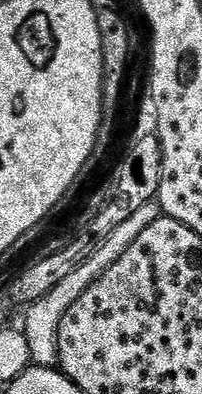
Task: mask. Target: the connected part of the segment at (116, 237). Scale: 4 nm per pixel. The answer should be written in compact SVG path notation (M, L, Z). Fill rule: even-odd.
M157 202L144 205L144 209L139 209L137 213L132 213L132 217L128 217L128 221L123 221L109 235L108 241L104 241L104 245L100 245L100 249L96 249L96 253L92 253L92 257L88 257L88 261L84 261L84 265L80 265L80 269L76 269L76 273L64 277L64 281L56 284L56 289L52 289L43 299L29 304L25 308L24 330L28 337L28 353L33 366L58 367L58 334L60 333L60 323L64 321L64 315L68 313L68 309L72 309L72 305L79 299L80 293L84 293L84 289L88 289L88 285L92 285L92 281L99 279L113 263L120 261L121 255L128 250L128 245L132 245L132 241L136 241L136 237L140 237L140 233L144 233L144 229L148 229L148 225L152 225L152 221L161 218L163 218L162 208L158 206Z

